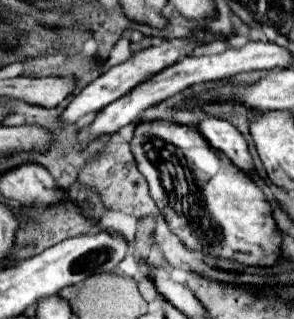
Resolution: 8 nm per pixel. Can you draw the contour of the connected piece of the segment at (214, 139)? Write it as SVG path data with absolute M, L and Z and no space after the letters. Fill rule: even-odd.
M205 116L197 128L205 136L205 140L213 148L227 154L237 168L241 168L245 172L249 172L253 168L253 160L249 156L247 142L243 140L241 132L231 122L217 118L217 116Z

